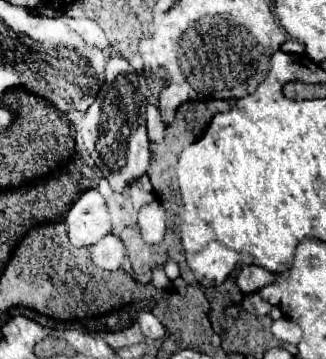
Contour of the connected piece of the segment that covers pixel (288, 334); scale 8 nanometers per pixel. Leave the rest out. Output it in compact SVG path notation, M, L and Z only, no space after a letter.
M282 317L282 319L272 323L272 335L276 339L280 339L282 343L300 343L302 329L296 321L292 321L288 317Z

